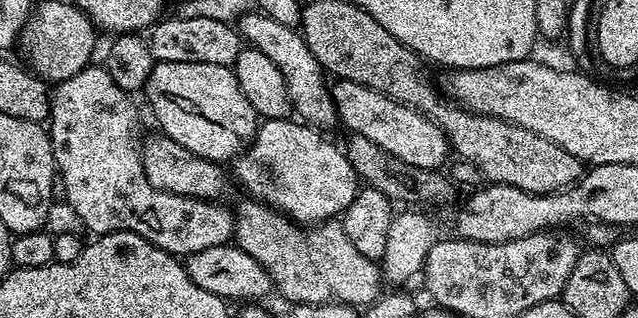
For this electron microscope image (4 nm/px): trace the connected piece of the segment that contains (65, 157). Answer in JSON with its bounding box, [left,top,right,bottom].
[48,64,234,256]

